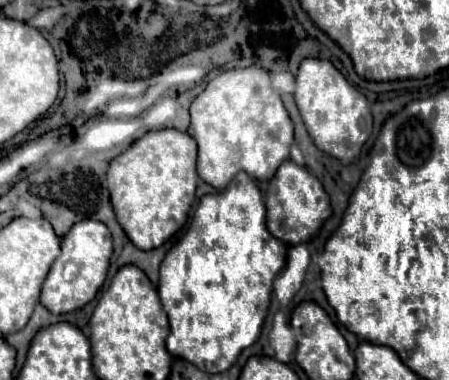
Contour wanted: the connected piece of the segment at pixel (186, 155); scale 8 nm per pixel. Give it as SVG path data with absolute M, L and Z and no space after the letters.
M177 129L149 131L127 151L109 163L107 183L119 225L135 247L147 251L161 247L177 233L189 215L197 189L197 143L189 133Z

